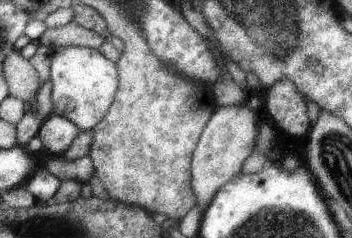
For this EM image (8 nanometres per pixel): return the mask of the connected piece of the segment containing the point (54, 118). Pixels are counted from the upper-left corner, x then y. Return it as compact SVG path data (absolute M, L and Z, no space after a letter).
M51 113L42 123L37 136L41 139L45 150L61 157L61 154L67 152L67 148L71 146L71 142L77 138L80 132L81 130L73 121Z

